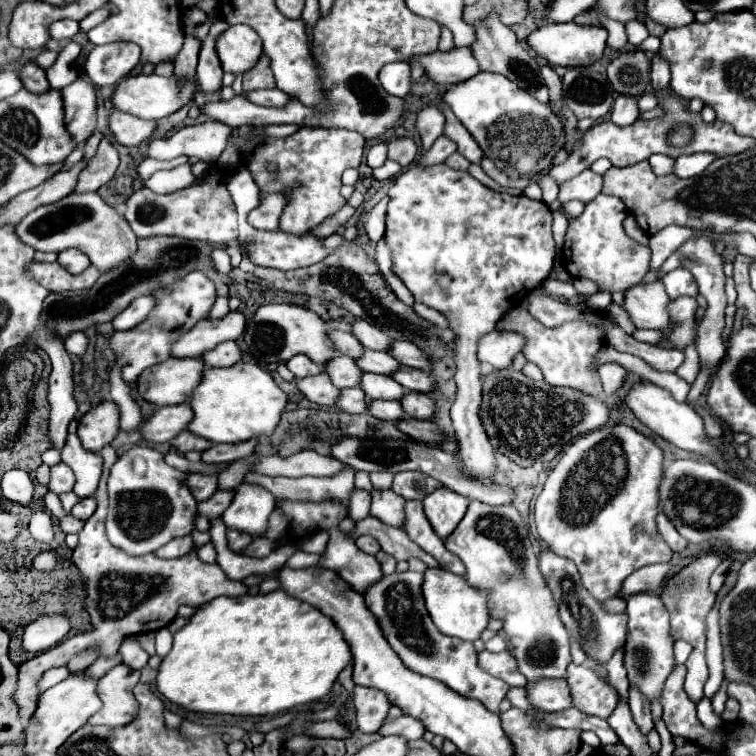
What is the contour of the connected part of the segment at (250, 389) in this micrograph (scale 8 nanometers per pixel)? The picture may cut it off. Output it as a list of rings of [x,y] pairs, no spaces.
[[[239,362],[231,368],[207,368],[203,370],[199,386],[193,390],[189,406],[193,420],[187,430],[213,444],[217,442],[243,442],[247,438],[267,436],[279,424],[279,416],[285,410],[287,396],[279,390],[271,374],[251,362]]]

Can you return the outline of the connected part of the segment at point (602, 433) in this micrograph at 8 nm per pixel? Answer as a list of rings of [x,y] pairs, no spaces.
[[[601,428],[575,438],[565,448],[535,500],[537,536],[551,552],[575,562],[583,586],[599,602],[617,596],[623,580],[635,570],[669,562],[673,556],[655,524],[661,462],[661,448],[637,430]]]

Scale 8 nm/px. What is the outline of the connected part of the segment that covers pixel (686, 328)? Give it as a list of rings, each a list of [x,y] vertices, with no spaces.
[[[677,298],[671,302],[669,306],[669,314],[673,320],[673,332],[671,332],[671,342],[675,344],[675,348],[683,350],[683,346],[693,342],[695,336],[695,312],[697,312],[699,304],[695,298]]]

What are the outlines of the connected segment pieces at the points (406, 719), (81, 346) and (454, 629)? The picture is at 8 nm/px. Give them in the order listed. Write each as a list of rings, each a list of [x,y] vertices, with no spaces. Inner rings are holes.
[[[401,716],[401,718],[393,720],[393,722],[385,720],[383,726],[379,728],[379,734],[381,736],[399,734],[399,736],[405,736],[407,740],[419,740],[425,734],[425,726],[423,726],[423,722],[419,722],[413,716]]]
[[[71,332],[69,338],[65,338],[65,348],[71,352],[71,354],[77,354],[81,356],[87,348],[87,334],[85,332]]]
[[[429,568],[425,572],[425,582],[423,582],[423,596],[425,596],[425,604],[429,610],[429,616],[433,618],[435,626],[451,638],[459,638],[459,640],[477,640],[481,638],[483,630],[489,624],[489,608],[487,608],[487,598],[489,594],[483,590],[475,590],[471,588],[465,578],[451,574],[443,568]]]

